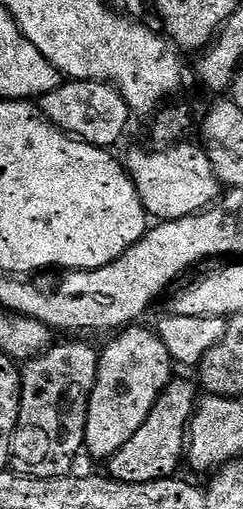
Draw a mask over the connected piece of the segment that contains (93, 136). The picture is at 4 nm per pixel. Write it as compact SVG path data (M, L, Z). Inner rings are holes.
M64 80L53 91L38 98L39 110L52 125L56 125L68 137L76 137L98 149L110 150L123 137L127 124L133 120L131 108L125 103L119 90L105 81Z

